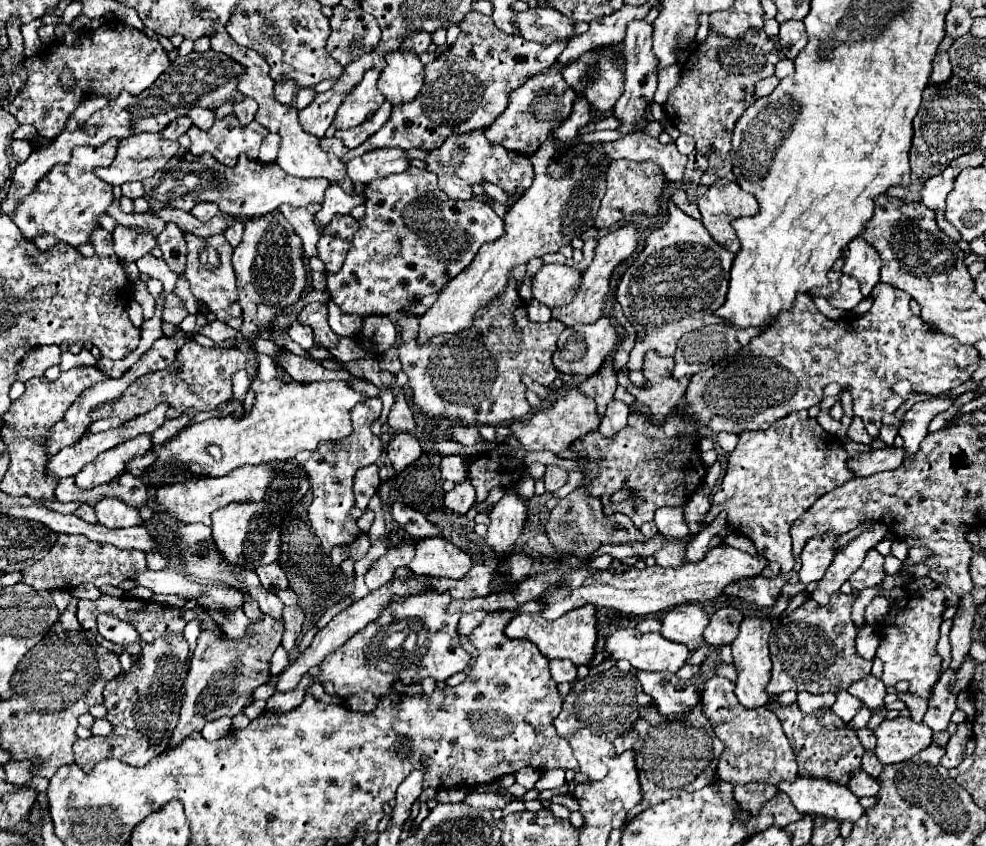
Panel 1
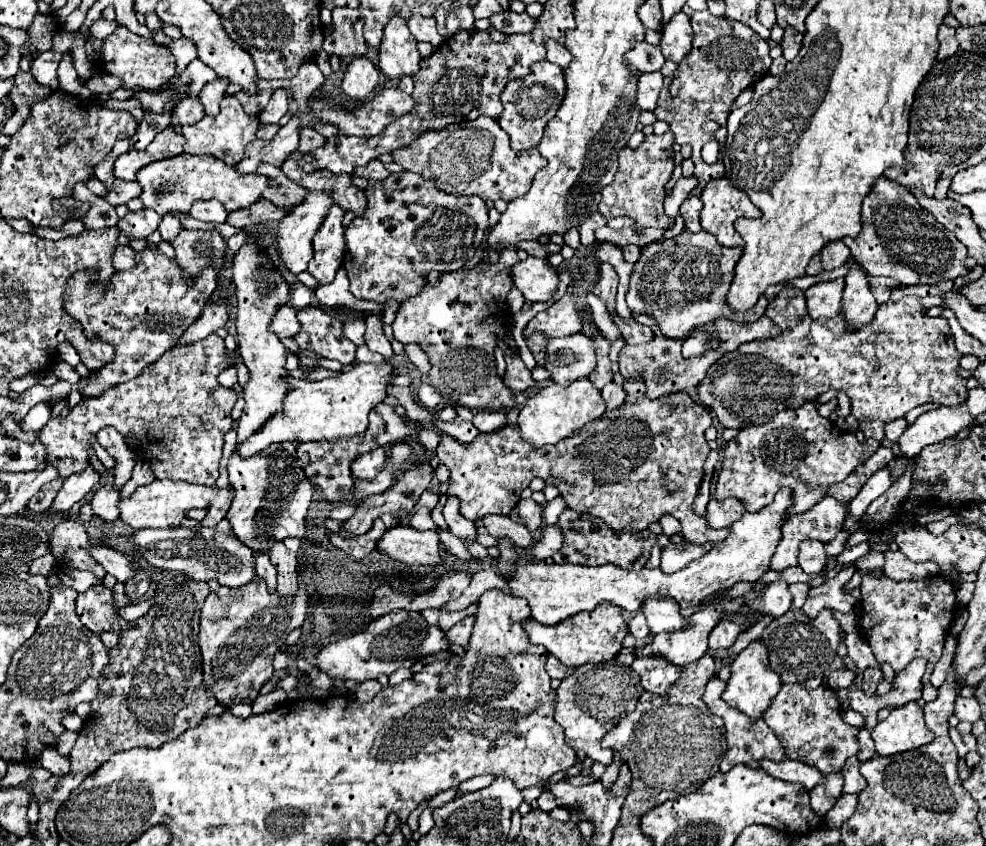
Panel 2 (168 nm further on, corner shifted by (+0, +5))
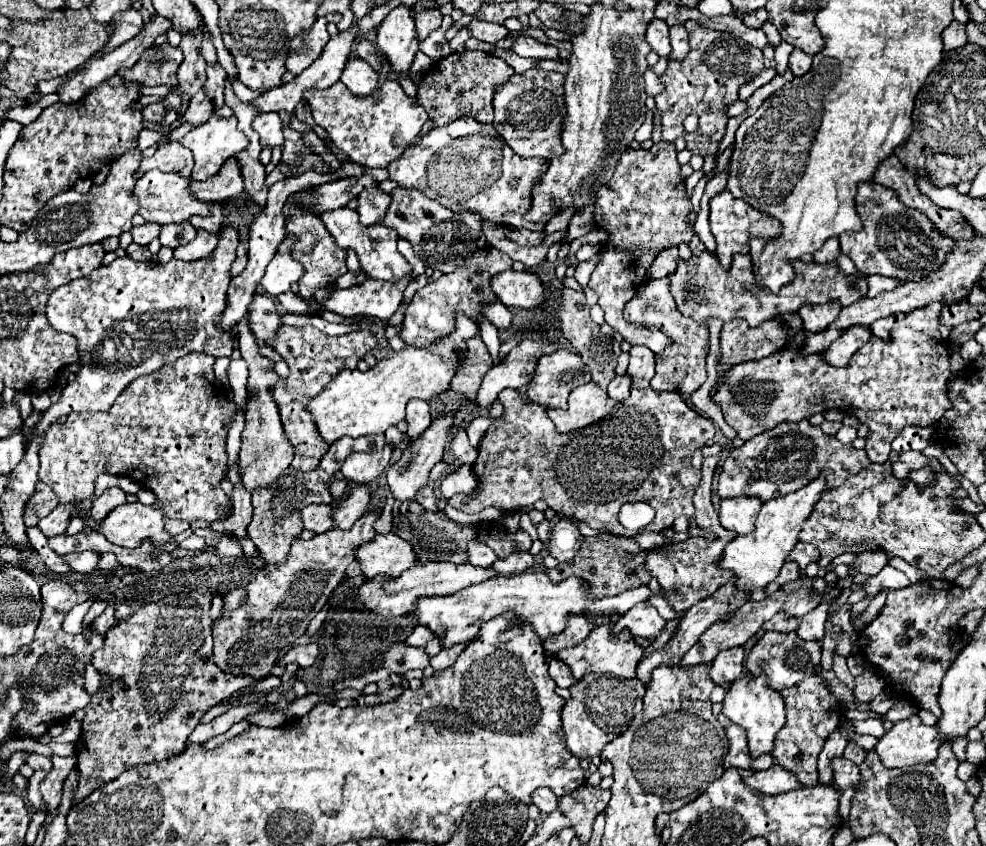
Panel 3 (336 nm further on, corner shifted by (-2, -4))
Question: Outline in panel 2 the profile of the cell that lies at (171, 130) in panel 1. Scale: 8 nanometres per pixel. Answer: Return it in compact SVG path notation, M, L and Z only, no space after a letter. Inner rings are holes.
M185 97L177 103L175 107L175 113L171 115L171 123L173 125L195 125L197 121L201 121L205 117L205 109L201 105L199 99L191 99L191 97Z

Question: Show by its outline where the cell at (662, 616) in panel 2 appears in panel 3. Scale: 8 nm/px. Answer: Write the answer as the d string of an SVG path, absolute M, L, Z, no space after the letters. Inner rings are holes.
M641 602L633 606L631 612L615 620L613 632L621 632L623 628L629 628L633 636L643 636L653 640L663 632L665 626L667 626L667 620L659 616L657 608L651 602Z

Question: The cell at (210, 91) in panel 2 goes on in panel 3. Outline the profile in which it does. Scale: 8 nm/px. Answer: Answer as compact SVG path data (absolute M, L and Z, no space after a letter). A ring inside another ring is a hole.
M219 64L207 66L207 82L205 82L203 90L215 108L221 108L225 104L225 100L223 100L225 82L227 82L227 72Z

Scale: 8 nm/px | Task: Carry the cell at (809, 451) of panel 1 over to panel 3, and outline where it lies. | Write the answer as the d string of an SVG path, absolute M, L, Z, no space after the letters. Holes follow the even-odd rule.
M801 420L797 424L785 422L769 432L757 434L729 454L719 474L717 494L721 500L737 496L757 496L761 498L761 502L767 502L781 494L789 494L797 488L803 488L805 484L815 480L825 468L831 470L831 476L827 478L827 488L831 490L841 486L847 476L861 472L869 464L871 460L865 450L855 450L851 444L841 444L835 436L823 434L819 426L809 424L809 420Z

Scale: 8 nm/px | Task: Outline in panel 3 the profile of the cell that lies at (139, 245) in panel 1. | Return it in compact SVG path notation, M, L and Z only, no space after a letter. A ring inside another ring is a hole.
M143 224L143 226L133 226L131 234L133 234L133 242L147 246L153 238L157 238L161 232L159 224Z

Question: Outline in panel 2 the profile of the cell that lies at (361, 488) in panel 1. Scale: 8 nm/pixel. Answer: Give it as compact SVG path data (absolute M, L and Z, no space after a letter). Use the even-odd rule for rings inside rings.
M369 451L351 463L351 473L361 479L373 479L385 465L385 451Z

